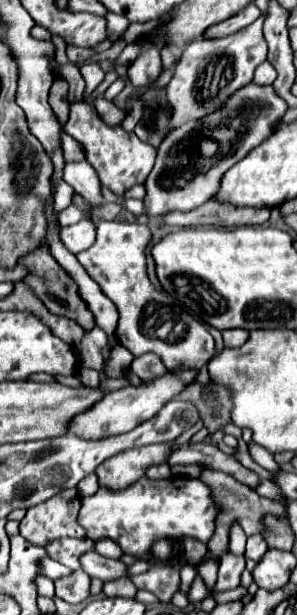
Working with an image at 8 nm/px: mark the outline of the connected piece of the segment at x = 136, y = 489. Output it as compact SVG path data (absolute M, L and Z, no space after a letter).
M142 477L124 491L108 491L100 487L94 495L84 497L78 523L86 529L86 537L92 541L112 539L124 553L146 557L152 543L160 537L180 539L182 535L190 535L208 543L216 529L218 511L220 505L214 501L210 487L206 487L202 479L170 477L164 481L152 481Z

